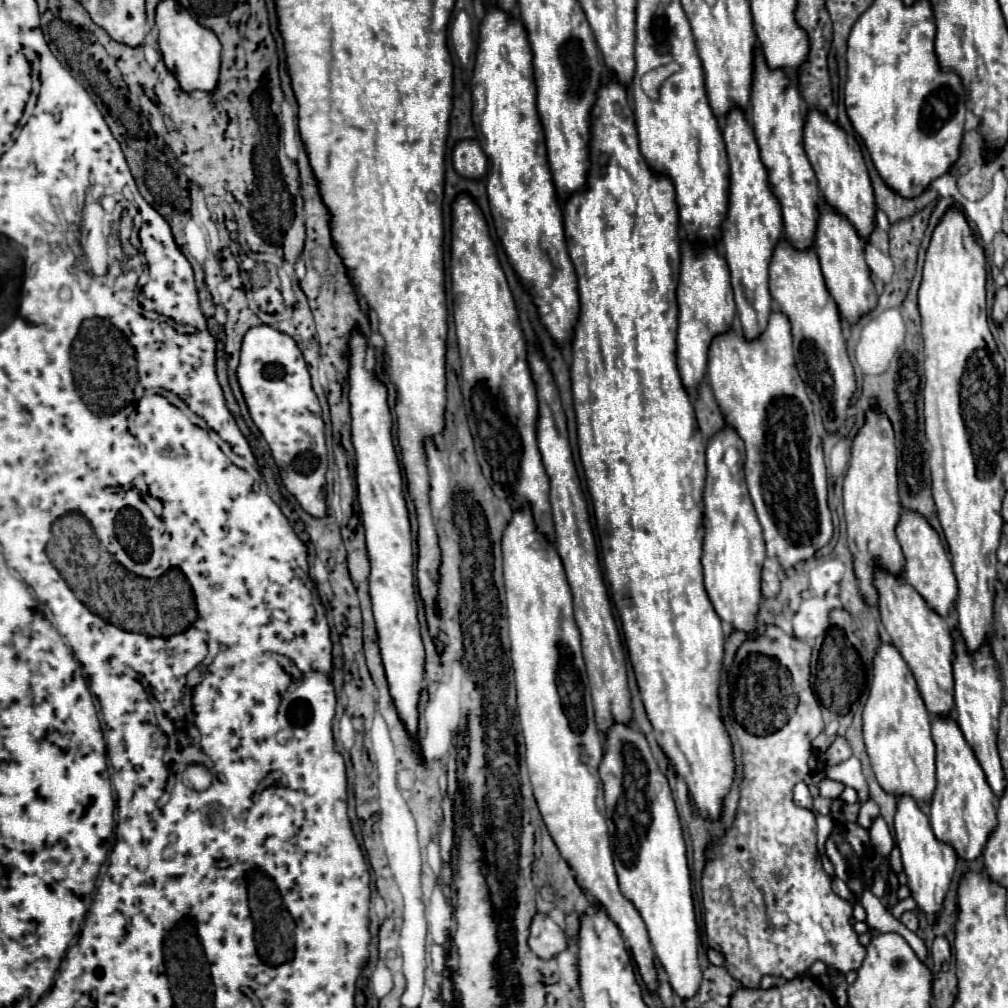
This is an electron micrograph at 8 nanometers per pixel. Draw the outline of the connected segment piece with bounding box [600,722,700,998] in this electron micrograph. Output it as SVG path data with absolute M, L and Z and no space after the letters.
M614 722L604 734L604 758L600 762L600 778L604 784L606 798L606 820L612 842L614 866L618 872L618 882L622 894L636 906L640 912L656 958L664 966L672 990L680 998L690 998L696 994L700 984L700 964L698 964L698 926L692 902L692 884L686 858L686 844L682 836L682 826L674 806L672 790L666 776L660 772L652 750L646 742L646 736L632 724Z

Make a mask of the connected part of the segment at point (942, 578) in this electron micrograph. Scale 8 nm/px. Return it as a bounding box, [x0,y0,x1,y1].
[896,508,958,616]

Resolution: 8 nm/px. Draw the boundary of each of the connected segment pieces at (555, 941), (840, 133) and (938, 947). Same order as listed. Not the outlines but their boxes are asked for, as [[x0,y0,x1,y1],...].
[[528,914,568,958],[804,112,876,238],[932,936,952,972]]

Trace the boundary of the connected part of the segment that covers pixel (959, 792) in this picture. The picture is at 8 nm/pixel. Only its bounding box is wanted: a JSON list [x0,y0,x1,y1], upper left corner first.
[930,716,996,860]

